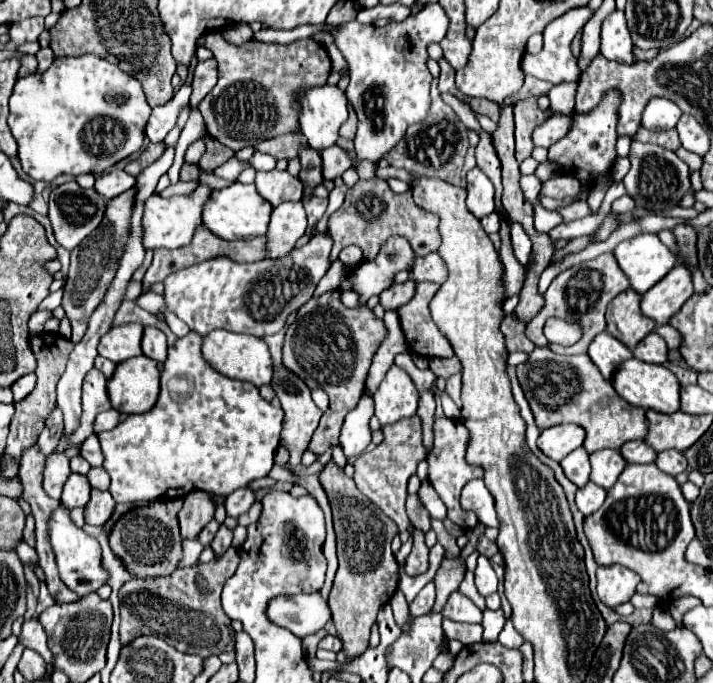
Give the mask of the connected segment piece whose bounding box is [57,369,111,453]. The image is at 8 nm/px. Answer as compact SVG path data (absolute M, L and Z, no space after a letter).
M91 369L83 381L83 415L79 431L75 431L71 437L61 437L57 453L63 453L67 447L83 443L93 433L93 421L101 411L107 411L111 407L107 389L105 389L105 375L97 369Z

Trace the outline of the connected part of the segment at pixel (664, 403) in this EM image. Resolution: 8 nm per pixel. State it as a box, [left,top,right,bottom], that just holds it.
[613,359,679,413]

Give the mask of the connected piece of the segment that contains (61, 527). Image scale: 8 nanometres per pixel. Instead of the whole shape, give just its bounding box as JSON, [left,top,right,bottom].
[49,505,109,597]

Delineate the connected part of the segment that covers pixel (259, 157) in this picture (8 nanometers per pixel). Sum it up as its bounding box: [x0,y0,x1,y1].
[249,149,277,171]

